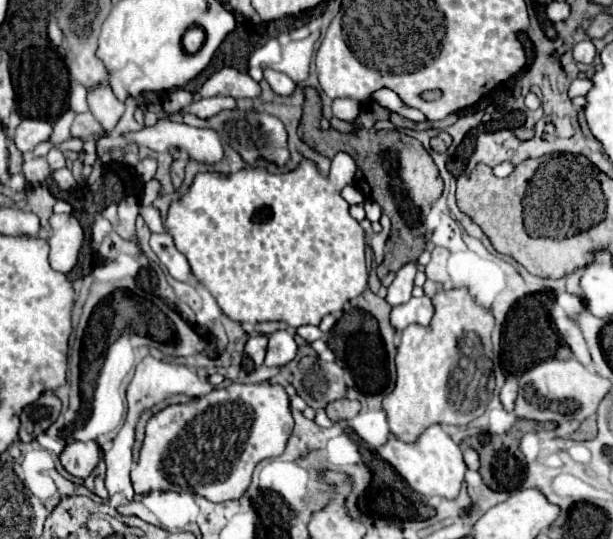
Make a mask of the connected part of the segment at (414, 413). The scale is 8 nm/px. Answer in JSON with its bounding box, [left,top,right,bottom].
[384,287,494,443]

